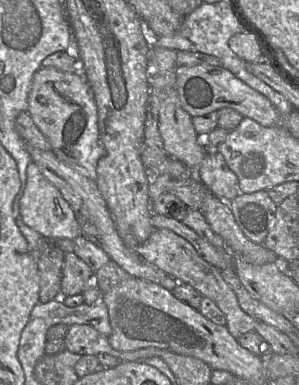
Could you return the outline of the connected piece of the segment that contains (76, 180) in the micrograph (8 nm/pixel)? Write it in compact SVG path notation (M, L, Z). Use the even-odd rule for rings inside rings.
M26 145L26 149L32 162L38 166L43 176L60 191L63 198L68 202L81 228L82 235L86 239L100 247L109 256L110 260L114 261L132 277L159 284L168 276L125 245L117 232L114 219L95 180L65 164L52 150L44 151L30 145Z

